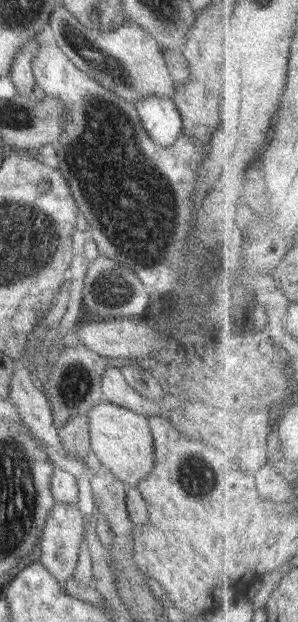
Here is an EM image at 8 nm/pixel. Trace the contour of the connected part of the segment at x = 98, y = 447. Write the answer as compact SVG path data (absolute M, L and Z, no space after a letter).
M108 400L93 406L87 415L90 418L88 423L90 450L102 463L103 471L111 473L117 480L132 486L137 485L152 472L154 441L148 417L135 414Z

